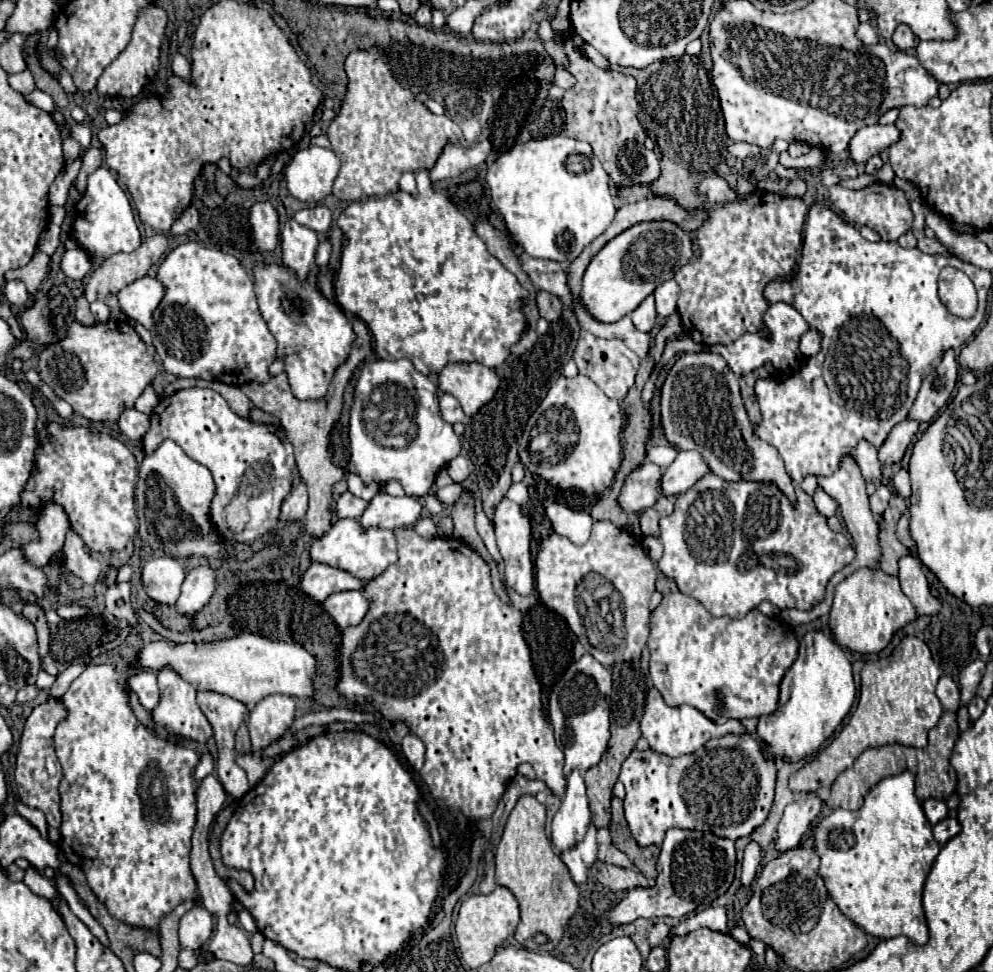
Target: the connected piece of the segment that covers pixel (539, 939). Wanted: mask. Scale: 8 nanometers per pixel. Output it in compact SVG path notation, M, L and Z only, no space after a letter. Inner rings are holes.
M521 796L511 810L495 852L495 864L497 884L509 888L519 902L521 922L515 930L515 940L537 954L551 952L559 944L565 924L577 908L579 886L545 836L545 806L537 802L535 796Z

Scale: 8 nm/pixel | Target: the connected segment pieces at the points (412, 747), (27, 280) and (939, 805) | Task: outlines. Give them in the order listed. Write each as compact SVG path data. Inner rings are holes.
M407 734L403 738L403 746L401 746L407 762L415 768L415 770L421 770L423 762L425 762L425 744L421 742L419 736L415 734Z
M37 252L33 256L33 260L23 266L22 268L9 270L5 274L6 280L12 280L21 278L21 280L26 284L29 293L35 294L41 284L41 280L47 276L47 268L49 268L49 262L51 258L43 252Z
M927 798L927 800L923 802L923 810L925 810L927 820L929 820L933 826L935 826L939 820L947 818L947 814L949 814L949 808L947 808L945 800L937 800L937 798Z

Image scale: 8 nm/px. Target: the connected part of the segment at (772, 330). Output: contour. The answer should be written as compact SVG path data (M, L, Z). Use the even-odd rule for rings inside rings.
M777 302L777 304L771 304L763 314L763 328L759 328L753 334L743 334L729 346L711 346L711 350L719 352L727 360L729 368L739 376L749 374L769 362L779 374L789 374L791 370L797 368L799 360L803 358L803 354L799 352L799 340L807 330L809 330L807 320L791 304Z

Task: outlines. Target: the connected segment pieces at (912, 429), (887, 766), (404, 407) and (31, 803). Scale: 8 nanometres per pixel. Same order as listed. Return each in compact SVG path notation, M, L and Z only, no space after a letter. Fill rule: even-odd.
M903 420L899 422L887 436L885 444L879 448L879 462L885 466L895 466L903 460L907 446L915 438L919 430L919 422L915 420Z
M887 744L881 748L869 748L865 750L855 762L853 766L849 766L847 770L843 770L835 784L831 786L831 796L827 800L829 808L849 808L849 810L857 810L861 808L863 796L867 794L867 790L877 784L879 780L887 778L887 776L897 776L901 772L907 770L907 760L905 760L905 748L899 744Z
M371 360L363 364L355 384L349 436L351 472L359 474L363 482L375 480L385 484L387 480L399 480L405 494L415 498L431 490L431 476L461 450L453 426L439 414L437 386L417 372L411 360ZM395 440L403 440L405 444L397 446Z
M49 698L45 704L37 706L23 728L23 736L19 742L19 752L17 752L17 766L15 766L15 780L17 780L17 790L19 798L25 806L37 808L47 816L47 822L51 828L59 830L61 828L61 812L59 812L59 784L63 780L63 772L57 772L57 776L49 776L45 770L45 758L53 756L55 758L55 742L53 734L57 726L67 718L69 710L59 698Z

